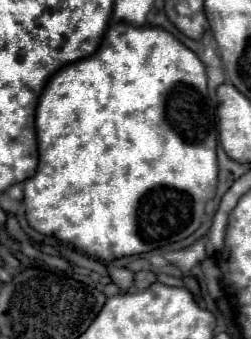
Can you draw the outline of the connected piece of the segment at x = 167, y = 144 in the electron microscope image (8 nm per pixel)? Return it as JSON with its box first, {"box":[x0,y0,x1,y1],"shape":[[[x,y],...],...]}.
{"box":[25,22,217,260],"shape":[[[113,22],[99,46],[99,50],[83,60],[71,62],[63,66],[53,78],[49,80],[47,88],[43,90],[39,104],[37,104],[37,142],[39,142],[39,168],[37,174],[25,180],[25,208],[27,208],[27,222],[31,228],[45,236],[53,236],[61,242],[73,244],[79,250],[99,258],[99,260],[115,260],[123,256],[143,254],[151,250],[159,250],[167,244],[179,242],[191,236],[199,226],[205,214],[205,204],[215,196],[217,190],[217,124],[213,110],[207,108],[209,94],[207,94],[207,74],[205,64],[197,58],[193,50],[181,44],[171,32],[159,26],[133,26],[129,22]]]}

